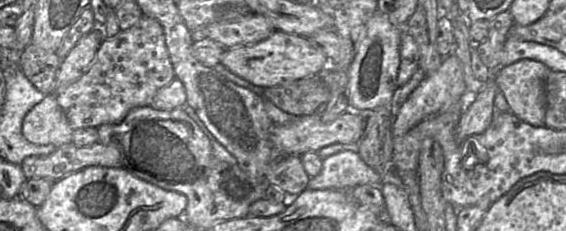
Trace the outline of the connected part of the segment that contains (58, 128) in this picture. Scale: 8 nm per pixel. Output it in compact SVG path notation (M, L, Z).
M56 94L46 95L24 117L22 132L36 145L54 145L56 148L72 143L73 129L56 100Z

